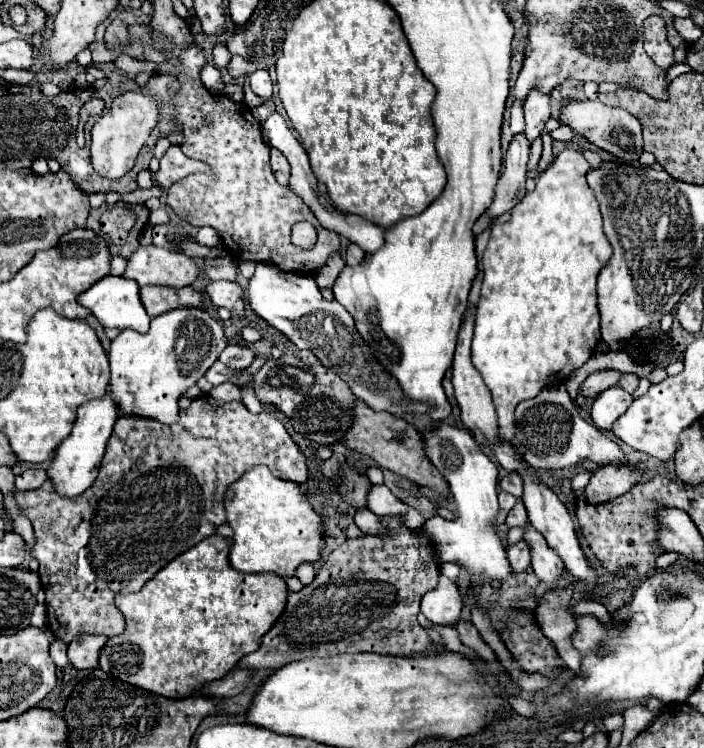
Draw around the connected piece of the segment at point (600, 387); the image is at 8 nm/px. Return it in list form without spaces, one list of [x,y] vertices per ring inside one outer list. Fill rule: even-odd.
[[[602,370],[602,372],[594,372],[586,378],[586,382],[582,384],[582,396],[586,398],[596,398],[600,392],[608,390],[610,386],[614,386],[616,382],[620,382],[620,372],[616,370]]]

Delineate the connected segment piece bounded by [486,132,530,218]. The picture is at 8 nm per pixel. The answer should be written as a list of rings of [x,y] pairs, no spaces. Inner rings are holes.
[[[516,134],[504,156],[504,172],[496,186],[496,198],[488,208],[488,216],[500,216],[510,212],[526,194],[526,164],[530,156],[530,142],[526,134]]]

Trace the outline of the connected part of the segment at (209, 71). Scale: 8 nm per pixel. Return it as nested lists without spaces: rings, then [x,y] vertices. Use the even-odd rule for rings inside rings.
[[[206,64],[206,66],[204,66],[204,70],[200,72],[200,78],[202,78],[204,86],[210,88],[212,94],[220,94],[220,92],[222,92],[224,82],[222,82],[222,78],[220,78],[220,72],[218,72],[212,64]]]

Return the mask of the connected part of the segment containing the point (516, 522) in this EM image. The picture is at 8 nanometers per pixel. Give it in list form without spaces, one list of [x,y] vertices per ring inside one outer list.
[[[522,498],[516,500],[516,506],[508,512],[508,518],[506,518],[506,526],[512,528],[512,526],[524,526],[528,522],[528,514],[526,514],[526,508],[522,504]]]

